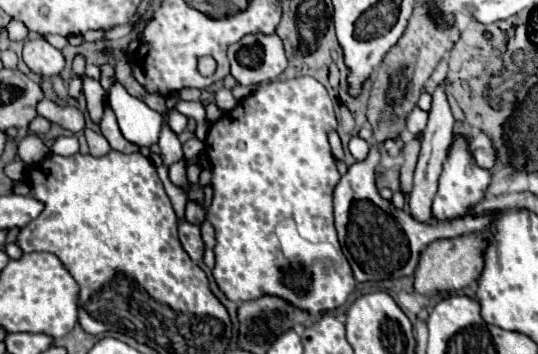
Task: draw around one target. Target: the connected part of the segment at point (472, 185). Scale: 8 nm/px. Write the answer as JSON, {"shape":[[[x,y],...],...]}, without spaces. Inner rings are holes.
{"shape":[[[461,134],[455,136],[447,150],[447,158],[443,162],[443,172],[439,176],[439,190],[433,200],[433,218],[443,222],[443,220],[463,218],[463,216],[471,214],[471,208],[485,198],[489,184],[491,184],[491,172],[475,164],[473,154],[469,152],[469,138],[465,138]]]}

